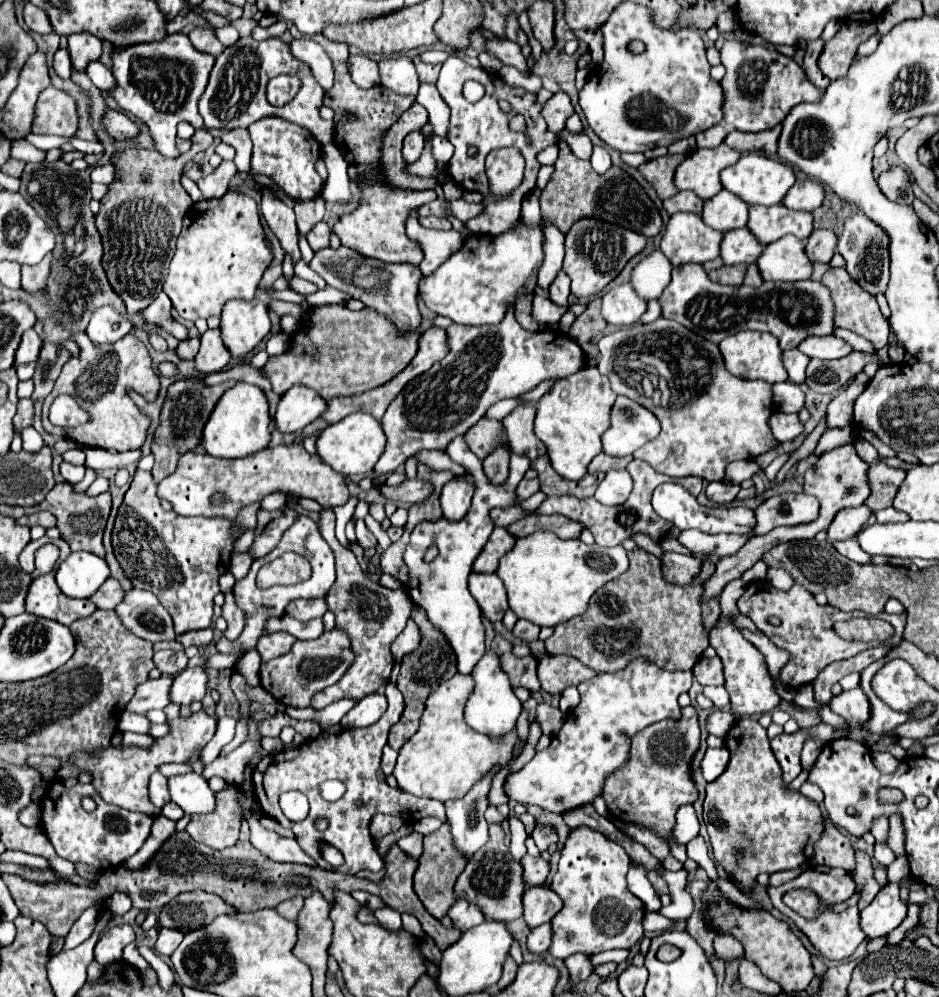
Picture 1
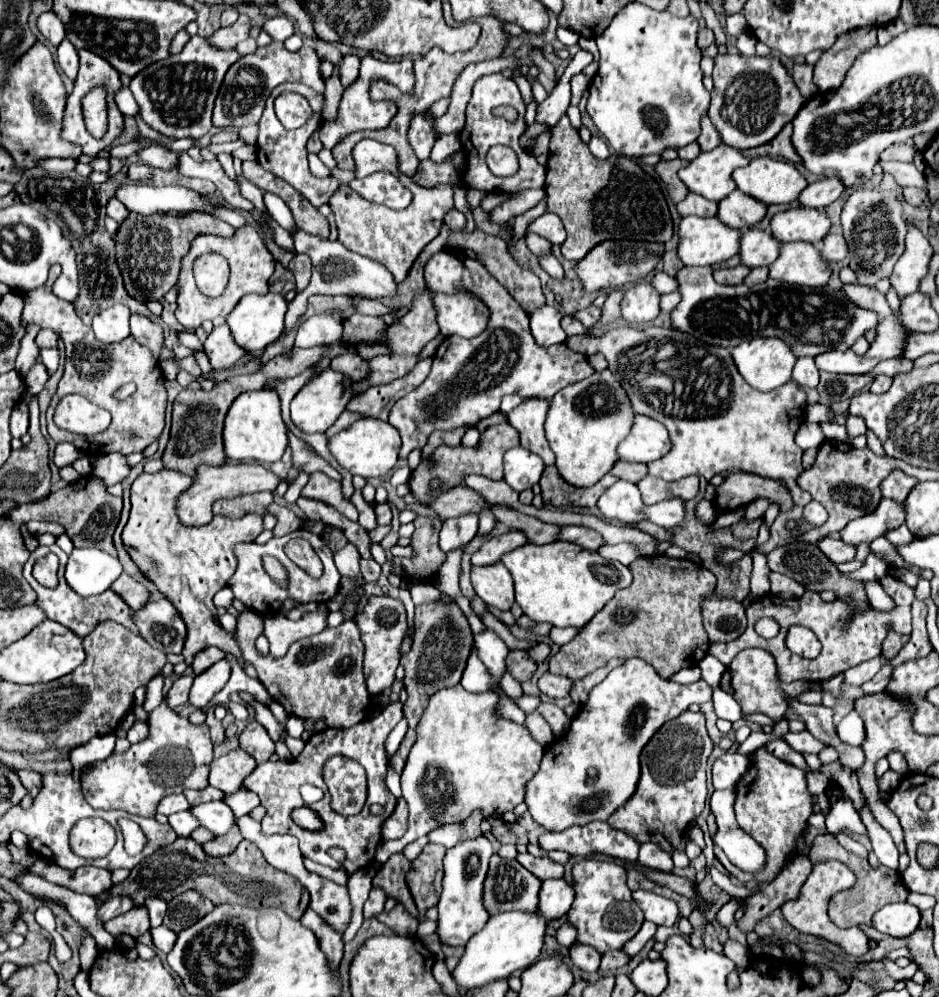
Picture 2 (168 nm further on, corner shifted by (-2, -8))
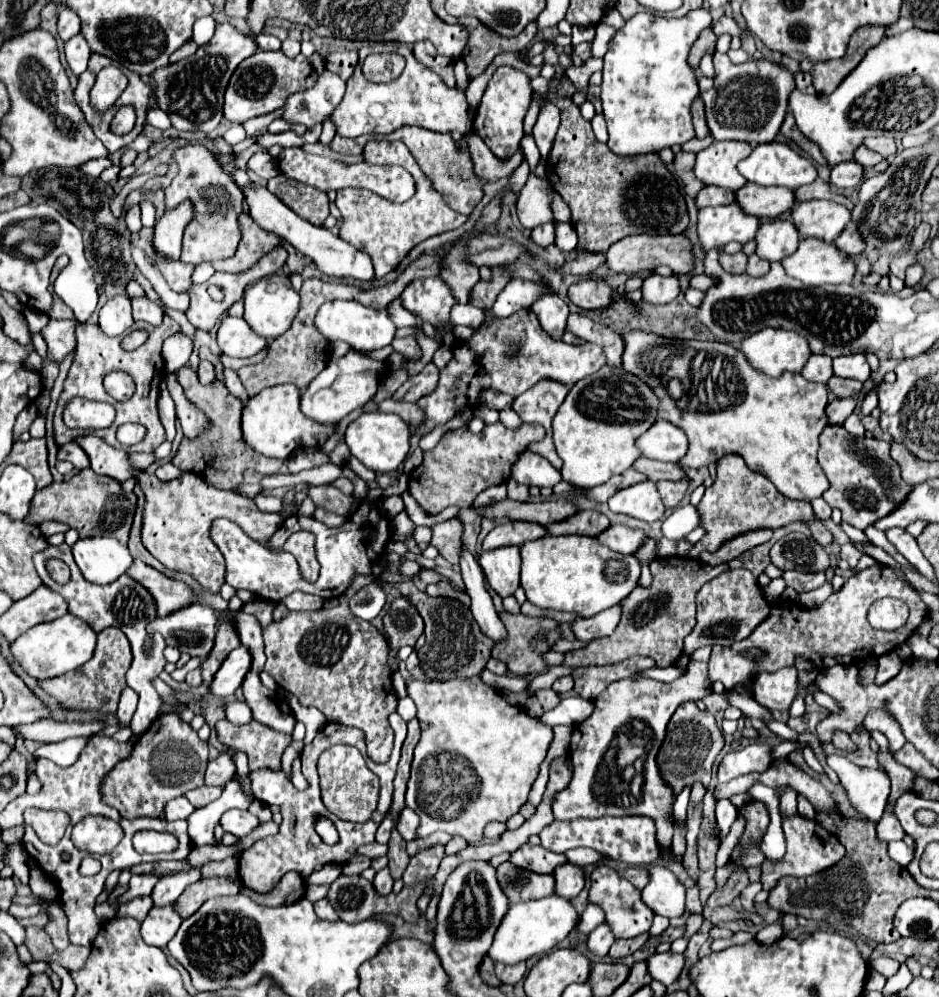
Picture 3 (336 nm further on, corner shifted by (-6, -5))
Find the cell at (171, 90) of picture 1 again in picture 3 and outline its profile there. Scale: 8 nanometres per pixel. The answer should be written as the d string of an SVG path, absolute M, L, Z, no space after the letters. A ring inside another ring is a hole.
M229 23L217 25L213 39L207 45L199 47L191 57L185 57L151 73L149 79L153 83L153 97L157 101L157 107L169 115L171 125L179 131L209 133L217 129L223 117L223 93L227 89L229 77L233 75L235 67L255 51L257 45L251 35L247 37L245 33L239 33Z

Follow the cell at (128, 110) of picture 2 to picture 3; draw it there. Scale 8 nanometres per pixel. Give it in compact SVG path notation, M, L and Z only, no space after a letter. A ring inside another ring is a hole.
M147 109L147 123L157 127L157 129L167 129L171 127L169 123L169 117L161 111L161 109Z

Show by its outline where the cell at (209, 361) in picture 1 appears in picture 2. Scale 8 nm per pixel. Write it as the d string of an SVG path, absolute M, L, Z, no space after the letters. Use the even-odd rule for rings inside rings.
M227 324L217 326L211 330L211 334L205 340L205 352L209 356L209 362L215 370L231 368L239 358L243 358L247 352L233 340L233 334Z

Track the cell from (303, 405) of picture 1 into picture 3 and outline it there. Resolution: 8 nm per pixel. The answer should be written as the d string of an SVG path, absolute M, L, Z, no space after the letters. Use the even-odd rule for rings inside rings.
M349 351L345 357L329 363L305 389L305 393L301 395L301 411L321 423L321 425L335 425L339 423L345 415L349 415L353 409L363 407L367 401L371 401L371 397L377 391L377 385L381 381L381 367L385 367L385 375L389 371L389 367L385 365L385 361L373 361L357 351Z

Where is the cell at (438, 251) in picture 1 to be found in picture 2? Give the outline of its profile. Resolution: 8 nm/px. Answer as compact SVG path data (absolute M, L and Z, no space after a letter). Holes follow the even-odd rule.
M461 250L437 252L425 266L425 282L435 292L445 292L445 294L455 294L459 290L471 292L489 308L489 324L479 336L469 338L469 340L459 338L459 336L445 338L433 356L433 366L431 366L427 380L419 388L415 388L415 392L409 392L405 398L401 398L393 406L389 414L389 422L391 426L399 430L403 438L403 446L399 452L401 458L407 458L409 452L415 448L423 448L433 430L453 430L459 426L471 428L479 420L499 412L499 404L505 394L517 392L521 398L551 398L567 384L579 382L595 372L587 356L569 350L565 344L557 344L551 348L539 348L529 330L529 314L511 298L511 294L487 272L487 268L479 260L467 258Z

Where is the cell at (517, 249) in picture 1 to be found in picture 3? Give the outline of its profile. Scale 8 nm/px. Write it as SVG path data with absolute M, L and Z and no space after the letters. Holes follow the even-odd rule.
M471 303L455 305L455 309L451 309L451 321L453 325L465 325L465 327L475 329L483 321L483 311L479 307L473 307Z

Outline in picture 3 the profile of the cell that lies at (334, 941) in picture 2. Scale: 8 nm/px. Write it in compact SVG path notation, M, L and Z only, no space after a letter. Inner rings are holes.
M321 899L321 901L315 903L315 913L317 913L319 919L325 919L325 921L337 921L339 919L335 909L331 907L331 903L327 899Z

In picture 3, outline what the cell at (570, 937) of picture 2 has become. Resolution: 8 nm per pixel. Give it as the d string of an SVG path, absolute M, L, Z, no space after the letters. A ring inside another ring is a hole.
M587 905L587 909L583 911L583 915L581 915L581 919L579 919L577 929L579 929L581 933L589 935L589 933L591 933L597 925L601 925L603 921L605 921L603 911L601 911L599 907L595 907L595 905Z

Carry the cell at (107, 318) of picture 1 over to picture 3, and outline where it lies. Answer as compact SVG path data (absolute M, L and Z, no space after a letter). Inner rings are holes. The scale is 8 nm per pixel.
M117 295L109 299L99 311L99 327L105 335L117 337L123 335L133 325L131 317L131 299L125 295Z

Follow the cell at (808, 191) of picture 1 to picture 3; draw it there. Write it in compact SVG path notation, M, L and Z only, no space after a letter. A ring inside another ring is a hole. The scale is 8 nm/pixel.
M845 161L833 167L829 175L829 183L839 189L853 189L863 177L863 165L857 161Z

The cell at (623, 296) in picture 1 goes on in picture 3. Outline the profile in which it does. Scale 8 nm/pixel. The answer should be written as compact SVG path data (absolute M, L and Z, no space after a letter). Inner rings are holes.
M657 273L645 277L641 293L643 293L643 303L649 305L667 305L679 295L679 281L677 277L661 277Z

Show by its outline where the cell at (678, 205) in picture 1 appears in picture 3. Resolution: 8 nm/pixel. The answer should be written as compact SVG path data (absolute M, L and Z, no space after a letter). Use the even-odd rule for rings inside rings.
M707 185L699 191L697 199L695 199L695 205L701 209L701 207L717 207L717 205L729 205L735 201L735 195L733 191L727 191L727 189L721 189L721 187L715 187L715 185Z

